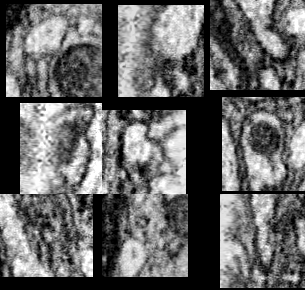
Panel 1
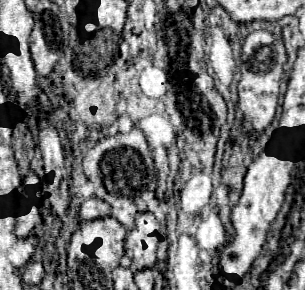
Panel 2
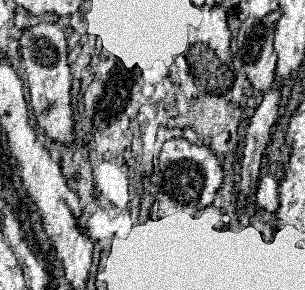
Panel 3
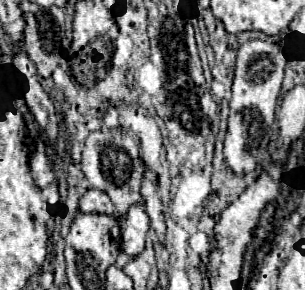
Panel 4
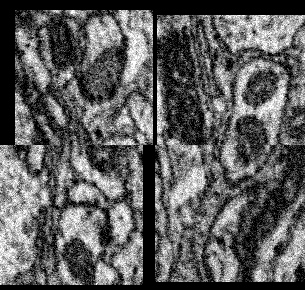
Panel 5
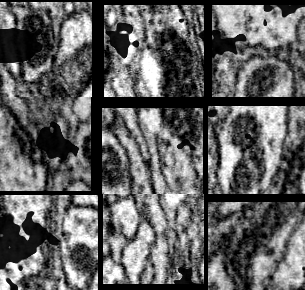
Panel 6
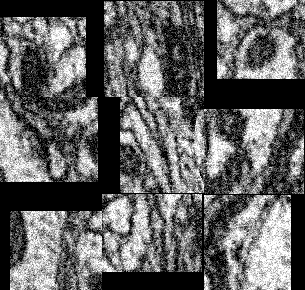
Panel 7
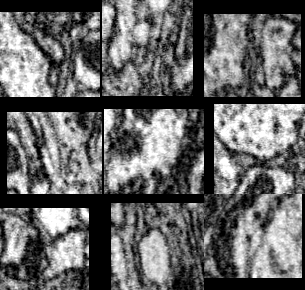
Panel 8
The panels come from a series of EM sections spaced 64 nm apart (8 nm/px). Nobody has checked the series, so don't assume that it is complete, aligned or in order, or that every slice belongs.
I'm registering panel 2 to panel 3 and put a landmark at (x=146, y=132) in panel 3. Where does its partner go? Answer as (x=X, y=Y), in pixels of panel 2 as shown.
(x=158, y=144)

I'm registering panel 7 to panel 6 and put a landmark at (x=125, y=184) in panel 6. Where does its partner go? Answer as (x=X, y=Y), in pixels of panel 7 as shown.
(x=146, y=186)

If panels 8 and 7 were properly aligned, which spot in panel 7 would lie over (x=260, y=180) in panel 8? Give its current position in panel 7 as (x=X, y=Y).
(x=260, y=45)

